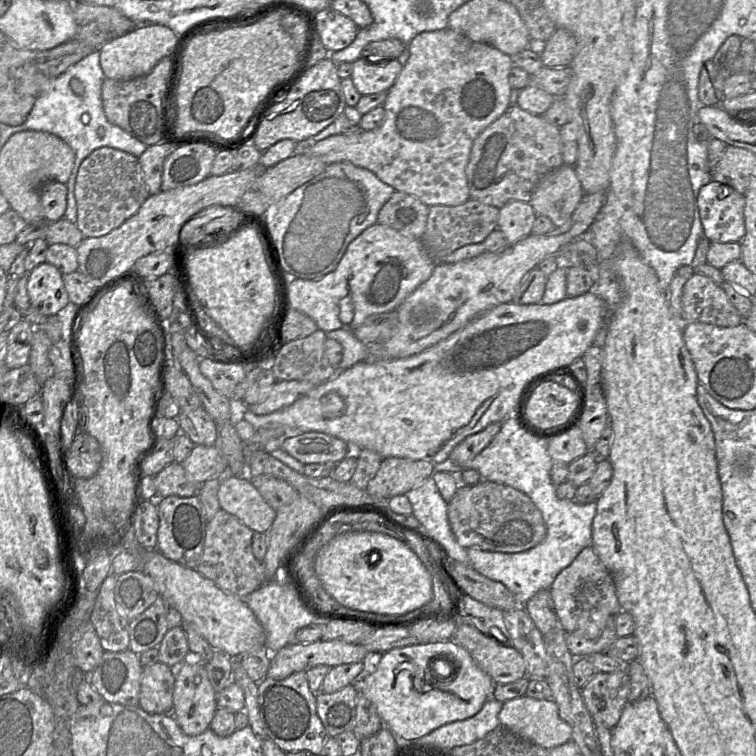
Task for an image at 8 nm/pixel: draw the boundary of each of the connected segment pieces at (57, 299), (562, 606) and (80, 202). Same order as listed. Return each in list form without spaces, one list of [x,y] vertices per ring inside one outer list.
[[[48,262],[39,264],[30,272],[27,292],[31,307],[45,316],[56,315],[70,302],[63,274]]]
[[[592,545],[585,547],[555,578],[550,587],[556,615],[567,633],[587,639],[597,639],[610,616],[617,616],[622,608],[616,595],[612,575],[595,553]]]
[[[111,147],[94,150],[81,163],[76,181],[76,225],[84,237],[100,237],[134,215],[150,196],[138,157]]]

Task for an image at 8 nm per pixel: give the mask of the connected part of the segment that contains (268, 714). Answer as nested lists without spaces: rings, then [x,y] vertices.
[[[295,672],[283,680],[265,677],[258,683],[259,716],[265,737],[282,751],[321,753],[327,733],[316,711],[316,694],[308,685],[305,672]]]

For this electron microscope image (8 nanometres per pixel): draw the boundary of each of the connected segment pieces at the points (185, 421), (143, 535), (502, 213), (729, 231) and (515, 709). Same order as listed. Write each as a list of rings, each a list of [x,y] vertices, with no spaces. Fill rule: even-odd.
[[[180,407],[176,420],[180,431],[195,445],[214,446],[217,438],[217,424],[204,407]]]
[[[141,500],[134,516],[134,535],[138,543],[148,549],[157,547],[159,517],[157,507],[148,500]]]
[[[509,202],[499,209],[498,229],[505,235],[509,245],[514,245],[532,234],[536,216],[529,202]]]
[[[710,182],[698,194],[698,207],[706,236],[711,243],[743,240],[746,234],[745,196],[728,185]]]
[[[526,695],[503,702],[498,715],[500,724],[539,746],[553,748],[572,739],[571,726],[561,718],[553,699],[534,699]]]

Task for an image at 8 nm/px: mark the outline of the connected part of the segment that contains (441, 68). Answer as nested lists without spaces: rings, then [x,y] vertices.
[[[446,28],[435,31],[424,31],[416,35],[408,44],[410,56],[403,66],[401,73],[397,77],[393,86],[387,91],[387,98],[383,104],[385,117],[382,124],[373,130],[361,131],[354,134],[337,134],[329,136],[314,145],[303,149],[304,153],[309,153],[319,157],[327,165],[348,161],[355,166],[365,168],[373,172],[382,182],[390,185],[395,191],[410,194],[428,207],[435,205],[459,206],[470,198],[470,190],[466,176],[466,166],[469,161],[471,149],[476,137],[491,123],[498,119],[510,106],[510,94],[512,87],[509,83],[509,73],[514,67],[511,57],[501,52],[493,46],[483,43],[474,42],[460,32]]]

